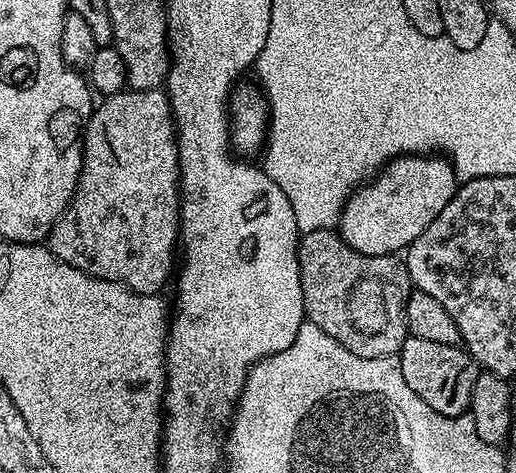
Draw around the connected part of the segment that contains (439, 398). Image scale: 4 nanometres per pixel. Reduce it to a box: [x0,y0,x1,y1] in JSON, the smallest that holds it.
[397,337,481,417]

